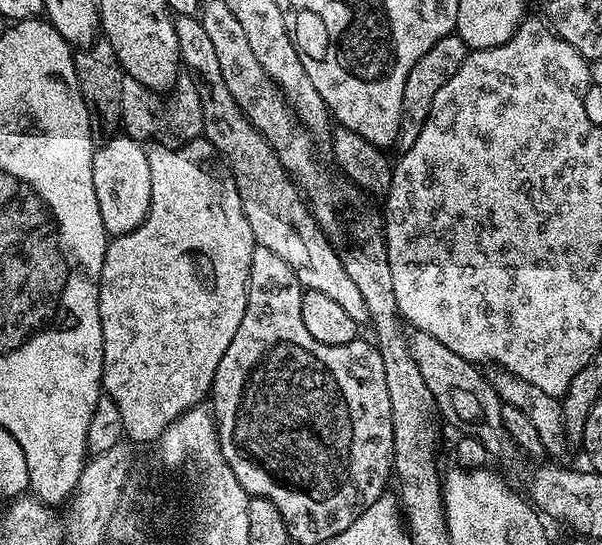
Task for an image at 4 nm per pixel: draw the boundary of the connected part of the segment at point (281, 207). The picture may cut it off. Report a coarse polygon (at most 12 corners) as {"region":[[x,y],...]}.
{"region":[[174,17],[203,134],[255,242],[303,290],[365,322],[364,298],[220,75],[198,17]]}

